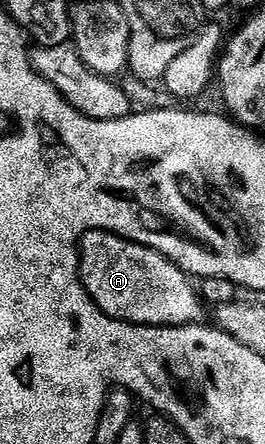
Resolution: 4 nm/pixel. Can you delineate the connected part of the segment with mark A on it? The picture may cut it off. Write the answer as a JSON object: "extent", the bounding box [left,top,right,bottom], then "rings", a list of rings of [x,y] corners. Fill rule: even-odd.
{"extent":[80,230,206,326],"rings":[[[91,230],[81,238],[80,279],[92,302],[98,304],[106,316],[135,326],[195,326],[203,323],[206,306],[193,279],[167,253],[151,250],[132,240],[108,230]]]}

